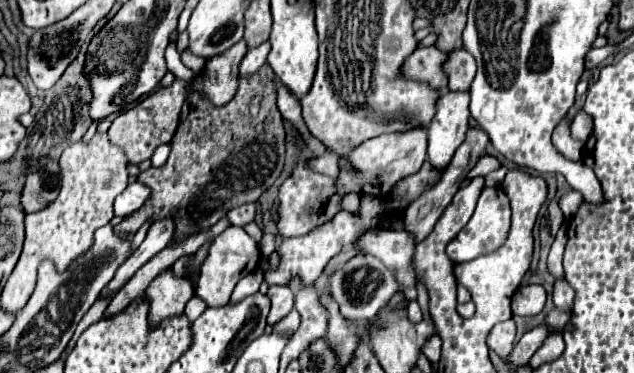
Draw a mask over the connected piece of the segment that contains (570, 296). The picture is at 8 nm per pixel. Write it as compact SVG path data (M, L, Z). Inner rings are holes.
M564 278L556 280L554 282L554 304L556 304L556 308L560 308L560 310L564 310L564 312L570 314L572 302L574 302L574 289L572 286Z

